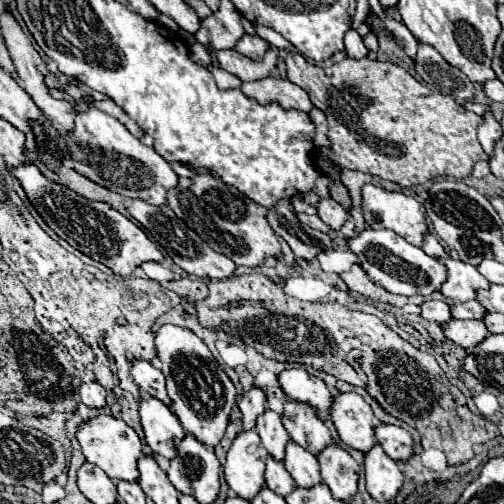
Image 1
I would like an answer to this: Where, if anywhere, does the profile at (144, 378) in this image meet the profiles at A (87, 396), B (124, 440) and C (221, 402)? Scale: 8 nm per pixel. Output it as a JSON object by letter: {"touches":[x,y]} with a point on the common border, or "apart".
{"A":"apart","B":"apart","C":{"touches":[165,388]}}

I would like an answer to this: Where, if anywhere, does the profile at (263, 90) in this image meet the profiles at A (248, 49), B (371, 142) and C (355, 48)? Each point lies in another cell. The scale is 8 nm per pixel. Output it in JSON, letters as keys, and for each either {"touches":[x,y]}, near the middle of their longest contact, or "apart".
{"A":"apart","B":{"touches":[303,89]},"C":"apart"}

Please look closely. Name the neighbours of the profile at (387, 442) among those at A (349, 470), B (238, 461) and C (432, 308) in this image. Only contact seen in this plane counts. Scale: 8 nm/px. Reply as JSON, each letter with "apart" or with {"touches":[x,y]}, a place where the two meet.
{"A":"apart","B":"apart","C":"apart"}

